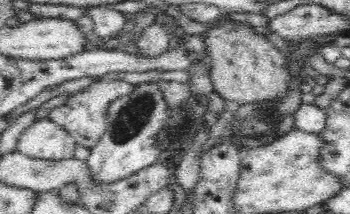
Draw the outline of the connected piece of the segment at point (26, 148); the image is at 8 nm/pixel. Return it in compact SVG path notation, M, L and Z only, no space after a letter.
M47 117L28 126L16 143L17 151L45 160L72 159L75 147L75 139L69 132Z

